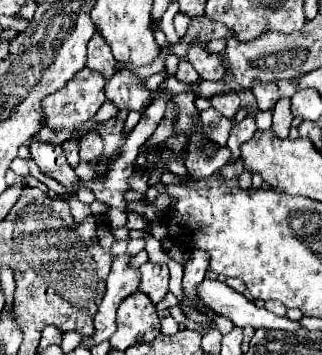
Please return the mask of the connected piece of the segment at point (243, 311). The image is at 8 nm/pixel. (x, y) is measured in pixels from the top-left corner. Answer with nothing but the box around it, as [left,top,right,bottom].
[198,279,300,333]

